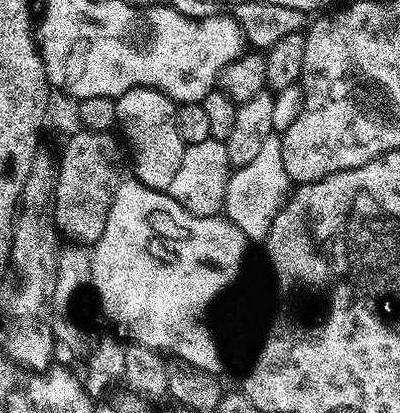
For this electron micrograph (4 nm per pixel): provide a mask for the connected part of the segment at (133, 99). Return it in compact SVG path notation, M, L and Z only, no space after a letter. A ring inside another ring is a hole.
M139 86L123 92L114 102L116 126L129 145L134 178L150 189L168 190L179 171L186 146L178 131L176 102L157 89Z

